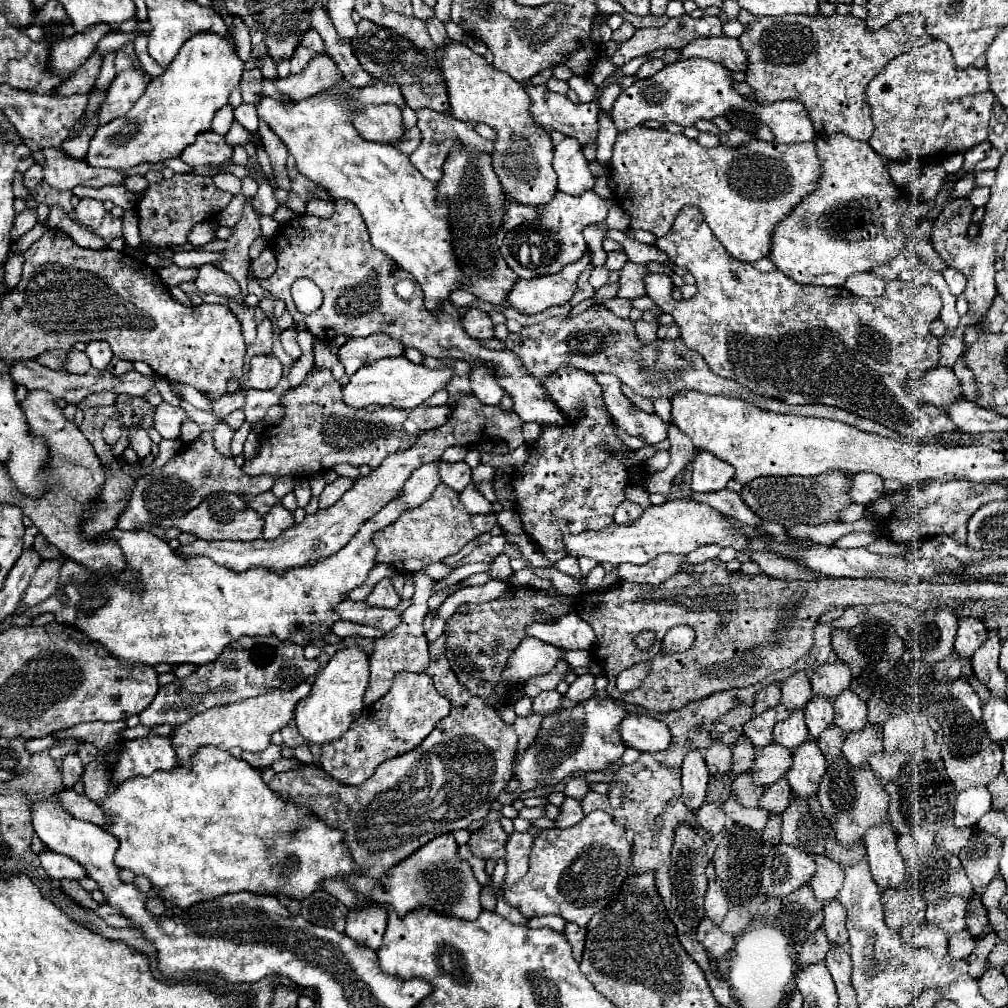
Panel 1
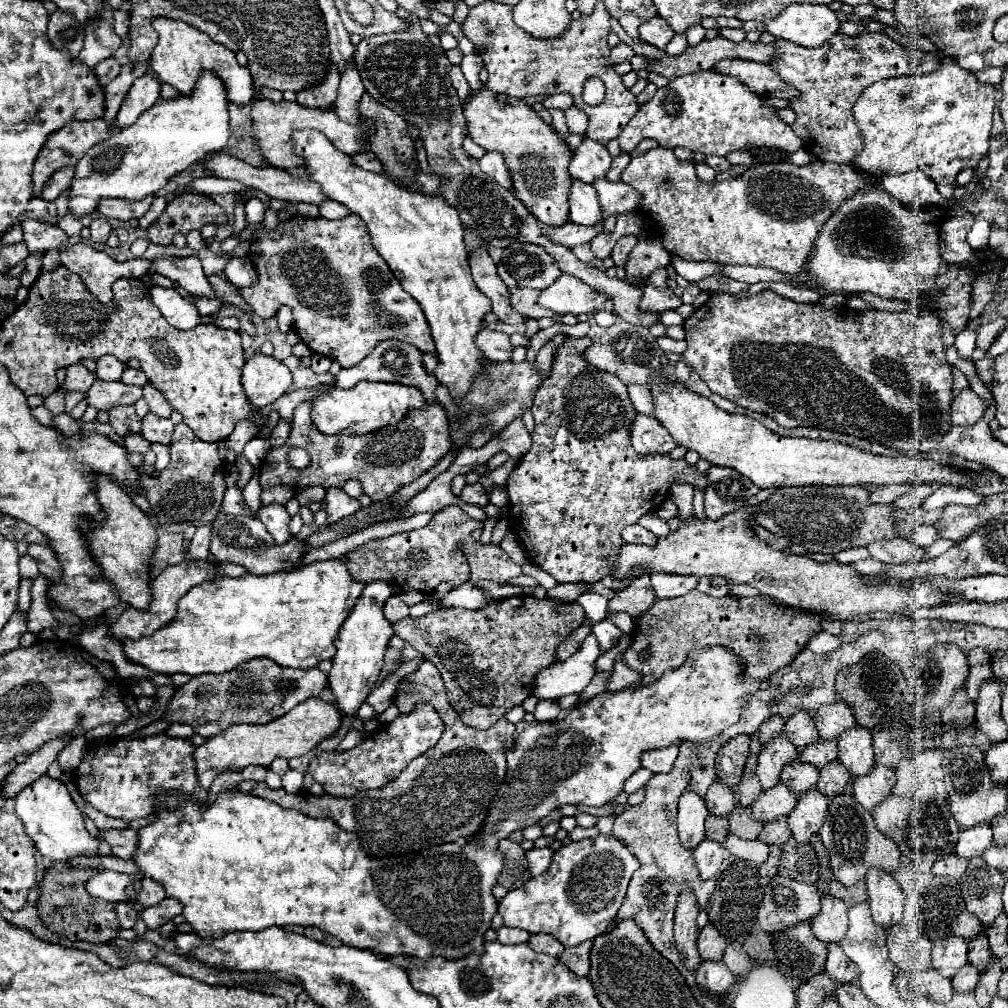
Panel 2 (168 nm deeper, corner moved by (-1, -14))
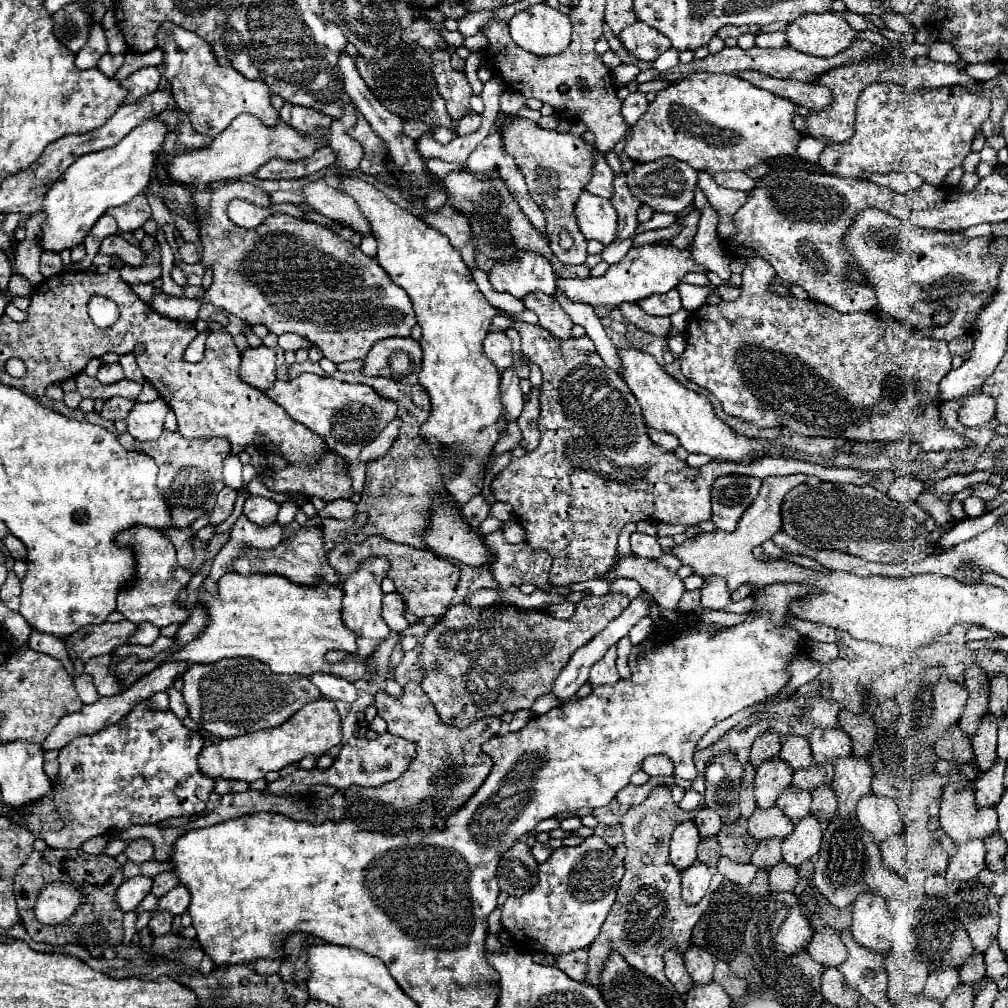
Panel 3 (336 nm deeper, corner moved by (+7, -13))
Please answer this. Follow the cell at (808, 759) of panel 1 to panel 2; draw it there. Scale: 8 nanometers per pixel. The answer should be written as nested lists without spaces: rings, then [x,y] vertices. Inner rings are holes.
[[[813,788],[797,798],[797,806],[789,814],[789,828],[797,842],[809,842],[811,834],[819,832],[827,812],[827,798]]]

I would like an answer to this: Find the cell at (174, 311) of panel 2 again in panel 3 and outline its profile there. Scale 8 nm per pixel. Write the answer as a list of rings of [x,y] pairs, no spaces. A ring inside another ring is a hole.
[[[157,167],[151,173],[147,195],[157,195],[175,215],[189,215],[197,223],[203,245],[201,263],[211,269],[213,283],[203,299],[177,299],[171,295],[155,295],[151,307],[171,319],[193,321],[205,303],[215,305],[249,325],[265,325],[271,333],[297,333],[317,345],[333,363],[363,359],[367,351],[385,337],[407,337],[415,325],[411,299],[401,287],[391,283],[383,267],[363,255],[349,241],[331,229],[301,221],[285,213],[273,213],[257,229],[243,229],[229,221],[227,205],[231,199],[253,201],[271,207],[269,193],[251,183],[225,183],[211,193],[207,211],[199,211],[193,193],[181,185],[161,183]]]

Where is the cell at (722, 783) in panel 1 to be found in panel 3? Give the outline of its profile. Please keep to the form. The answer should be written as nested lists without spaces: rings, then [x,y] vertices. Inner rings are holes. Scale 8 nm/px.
[[[711,837],[711,839],[701,839],[699,847],[697,847],[697,861],[713,867],[717,865],[721,859],[721,853],[719,853],[719,845],[717,845],[717,839]]]

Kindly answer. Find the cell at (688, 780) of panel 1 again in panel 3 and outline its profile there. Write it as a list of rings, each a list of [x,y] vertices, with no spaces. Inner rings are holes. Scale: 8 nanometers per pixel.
[[[685,821],[677,825],[671,837],[671,863],[675,865],[675,869],[683,871],[691,867],[691,863],[695,863],[695,851],[697,851],[699,839],[701,837],[695,823]]]

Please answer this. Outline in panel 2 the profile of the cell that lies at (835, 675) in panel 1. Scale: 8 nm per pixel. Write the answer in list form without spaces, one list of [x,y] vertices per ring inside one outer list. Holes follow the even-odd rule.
[[[837,700],[835,704],[823,704],[823,708],[817,708],[815,726],[821,738],[837,738],[847,728],[855,726],[855,716],[847,704]]]

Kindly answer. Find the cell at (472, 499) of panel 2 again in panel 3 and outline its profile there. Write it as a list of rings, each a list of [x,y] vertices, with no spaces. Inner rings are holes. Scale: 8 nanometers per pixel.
[[[477,495],[477,497],[473,497],[469,503],[465,503],[465,505],[461,507],[461,511],[463,511],[463,517],[467,519],[467,523],[469,523],[473,529],[477,529],[479,523],[489,517],[491,503],[489,503],[483,495]]]

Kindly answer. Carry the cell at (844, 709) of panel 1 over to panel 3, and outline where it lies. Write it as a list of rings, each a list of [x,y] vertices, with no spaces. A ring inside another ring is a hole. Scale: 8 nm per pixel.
[[[847,757],[837,759],[835,763],[835,779],[833,791],[839,799],[839,813],[841,817],[853,817],[855,807],[863,795],[871,793],[871,765],[863,757]]]

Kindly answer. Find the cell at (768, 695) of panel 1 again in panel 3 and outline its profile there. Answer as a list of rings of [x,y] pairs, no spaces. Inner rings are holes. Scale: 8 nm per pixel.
[[[773,731],[761,733],[751,747],[751,765],[757,769],[767,759],[775,759],[781,751],[781,737]]]

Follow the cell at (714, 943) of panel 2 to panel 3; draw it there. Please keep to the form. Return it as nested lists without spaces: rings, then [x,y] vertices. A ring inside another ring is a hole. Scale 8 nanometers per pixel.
[[[689,947],[685,951],[683,959],[685,959],[685,967],[687,967],[687,973],[691,975],[693,983],[697,983],[697,985],[711,983],[715,961],[707,951],[703,951],[699,947]]]

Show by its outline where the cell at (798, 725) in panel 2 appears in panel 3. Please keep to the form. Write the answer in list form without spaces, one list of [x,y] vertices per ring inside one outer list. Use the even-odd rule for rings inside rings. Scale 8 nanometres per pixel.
[[[787,737],[787,739],[783,741],[783,747],[781,747],[779,757],[781,757],[793,771],[807,769],[807,767],[813,765],[813,755],[811,755],[809,741],[803,739],[803,737]]]

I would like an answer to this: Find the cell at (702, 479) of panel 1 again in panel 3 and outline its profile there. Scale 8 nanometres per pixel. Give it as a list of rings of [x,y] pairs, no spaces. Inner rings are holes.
[[[727,475],[717,479],[711,497],[713,497],[713,517],[717,529],[735,531],[743,511],[755,501],[761,487],[761,479],[743,477],[743,475]]]

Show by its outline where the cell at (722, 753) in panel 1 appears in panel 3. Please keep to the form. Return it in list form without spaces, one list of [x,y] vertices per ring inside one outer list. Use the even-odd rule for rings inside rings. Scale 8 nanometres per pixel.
[[[699,809],[695,825],[699,829],[701,837],[717,837],[719,829],[721,829],[721,819],[713,809]]]

